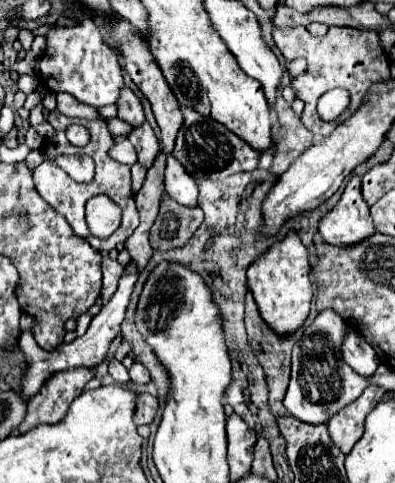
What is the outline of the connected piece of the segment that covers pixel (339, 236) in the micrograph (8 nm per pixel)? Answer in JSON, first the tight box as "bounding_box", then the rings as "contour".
{"bounding_box":[320,177,376,247],"contour":[[[352,177],[338,205],[320,221],[320,233],[326,243],[336,247],[352,247],[376,235],[370,207],[362,199],[360,177]]]}

